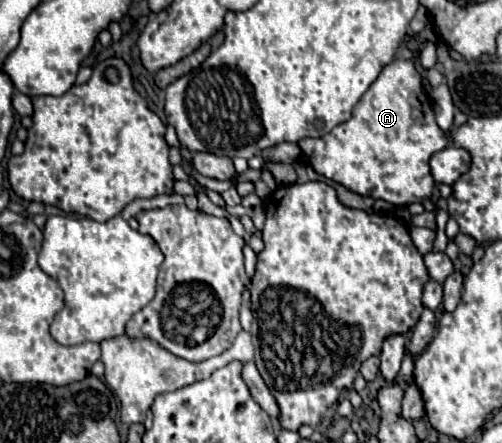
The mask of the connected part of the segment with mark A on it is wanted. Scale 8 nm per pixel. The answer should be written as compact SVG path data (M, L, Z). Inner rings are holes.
M393 60L381 70L379 78L357 102L357 106L353 108L353 116L347 122L335 126L323 138L303 138L297 142L297 146L317 174L345 186L347 190L359 196L385 200L393 206L411 206L415 202L423 204L431 198L435 180L431 176L429 160L433 152L449 146L449 136L435 122L431 100L423 90L423 78L417 72L415 64L411 60Z

